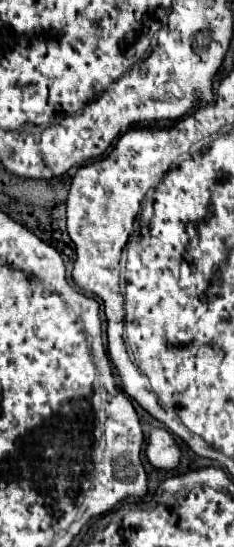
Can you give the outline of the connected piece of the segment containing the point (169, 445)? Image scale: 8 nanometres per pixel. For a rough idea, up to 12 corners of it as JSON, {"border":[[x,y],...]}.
{"border":[[153,429],[147,461],[155,469],[179,467],[181,451],[165,429]]}

